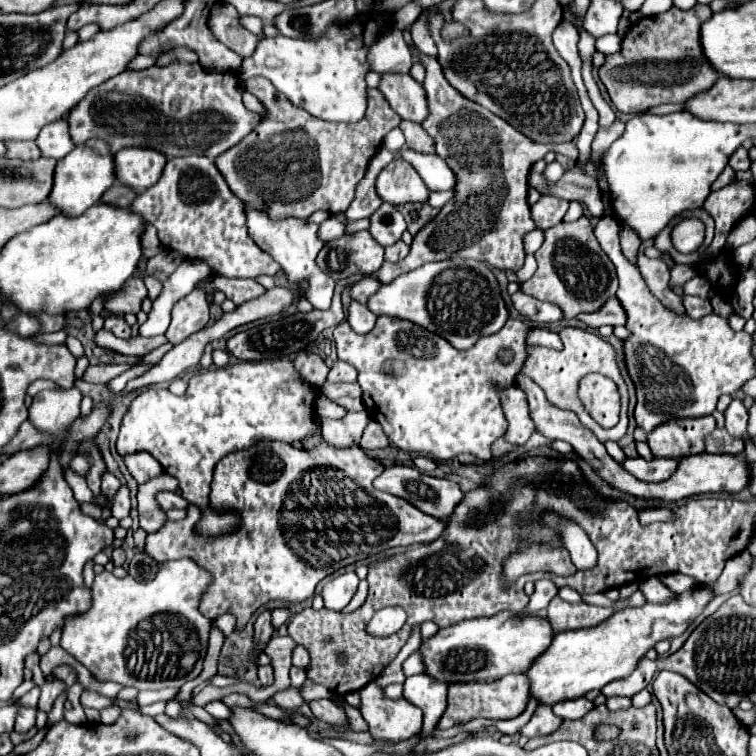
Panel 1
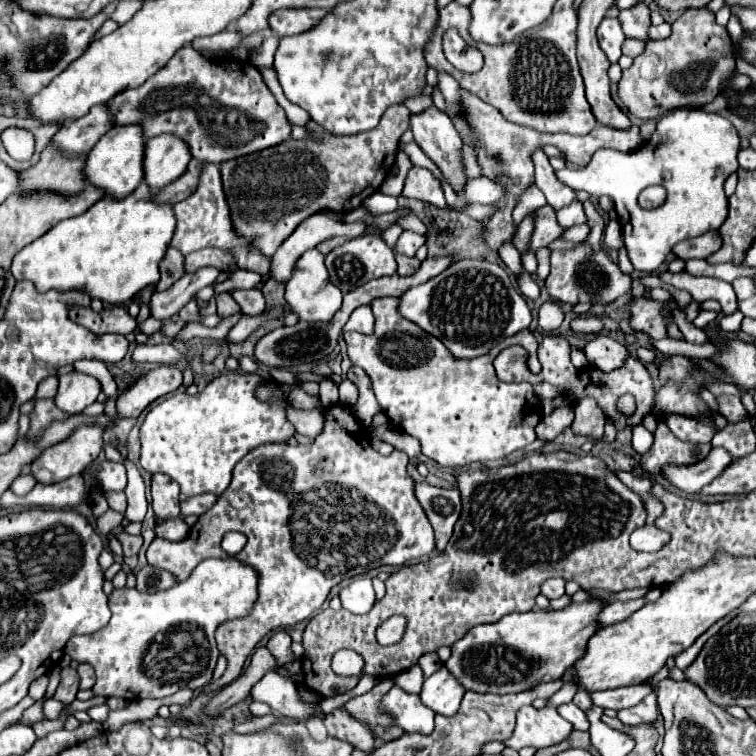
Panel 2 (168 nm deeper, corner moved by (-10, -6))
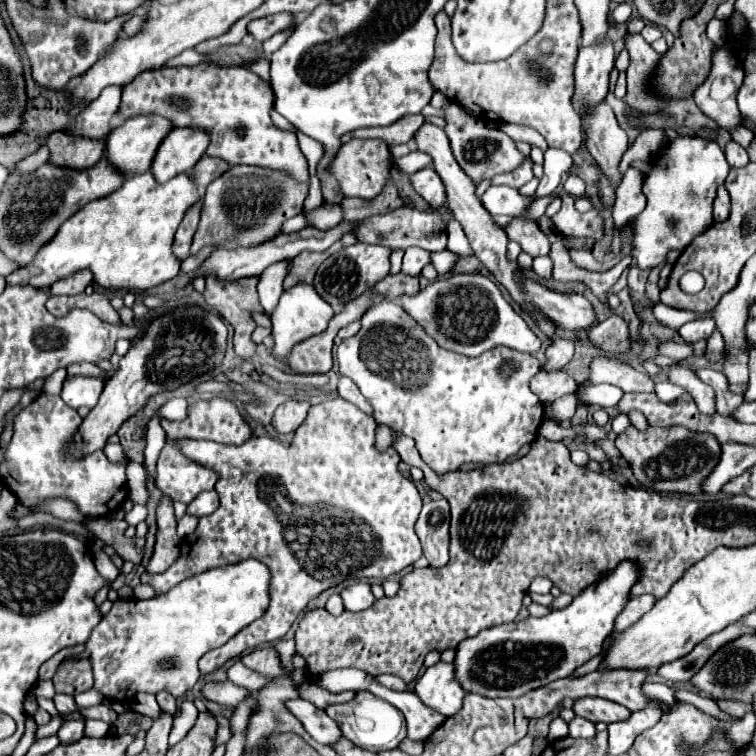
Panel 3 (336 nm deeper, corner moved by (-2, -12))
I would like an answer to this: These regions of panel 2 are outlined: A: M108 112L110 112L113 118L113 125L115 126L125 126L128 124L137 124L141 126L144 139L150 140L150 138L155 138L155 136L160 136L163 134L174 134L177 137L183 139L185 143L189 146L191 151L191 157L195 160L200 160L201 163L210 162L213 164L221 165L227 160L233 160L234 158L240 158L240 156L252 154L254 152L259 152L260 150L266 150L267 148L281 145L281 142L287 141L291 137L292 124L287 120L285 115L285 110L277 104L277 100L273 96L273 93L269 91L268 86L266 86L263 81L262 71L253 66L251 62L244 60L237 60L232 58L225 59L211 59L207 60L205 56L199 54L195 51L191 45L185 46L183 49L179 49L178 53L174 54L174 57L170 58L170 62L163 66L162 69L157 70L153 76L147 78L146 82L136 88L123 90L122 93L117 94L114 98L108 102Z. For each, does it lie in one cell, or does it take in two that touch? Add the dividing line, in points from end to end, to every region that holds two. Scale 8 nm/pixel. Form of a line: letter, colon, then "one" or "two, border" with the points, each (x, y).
A: one

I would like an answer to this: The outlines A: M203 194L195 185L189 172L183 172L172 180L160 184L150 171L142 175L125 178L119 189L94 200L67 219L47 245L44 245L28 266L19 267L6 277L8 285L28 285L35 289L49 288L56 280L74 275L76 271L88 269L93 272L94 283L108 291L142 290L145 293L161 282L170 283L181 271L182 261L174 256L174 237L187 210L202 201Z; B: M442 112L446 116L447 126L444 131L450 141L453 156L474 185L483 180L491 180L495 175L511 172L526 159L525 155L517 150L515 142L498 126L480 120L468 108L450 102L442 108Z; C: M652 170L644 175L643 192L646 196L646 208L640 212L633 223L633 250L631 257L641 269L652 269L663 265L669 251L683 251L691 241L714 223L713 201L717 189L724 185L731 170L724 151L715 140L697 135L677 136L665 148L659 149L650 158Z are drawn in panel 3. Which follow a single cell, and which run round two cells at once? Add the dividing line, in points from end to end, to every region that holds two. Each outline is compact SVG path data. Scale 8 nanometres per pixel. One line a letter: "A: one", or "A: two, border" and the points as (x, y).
A: one
B: one
C: one

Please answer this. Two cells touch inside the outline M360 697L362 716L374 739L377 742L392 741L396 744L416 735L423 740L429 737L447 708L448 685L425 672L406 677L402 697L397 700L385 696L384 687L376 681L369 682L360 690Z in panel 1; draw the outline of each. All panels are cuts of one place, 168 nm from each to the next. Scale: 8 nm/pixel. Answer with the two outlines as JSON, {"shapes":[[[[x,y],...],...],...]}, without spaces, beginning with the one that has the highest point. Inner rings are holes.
{"shapes":[[[[426,672],[408,676],[404,682],[402,697],[423,711],[424,722],[419,737],[425,740],[445,713],[448,685],[445,682],[435,680]]],[[[376,681],[369,682],[360,690],[362,716],[368,724],[368,731],[377,742],[392,741],[394,744],[420,735],[424,722],[423,711],[411,701],[401,697],[397,700],[389,698],[384,694],[384,687],[379,686]]]]}

